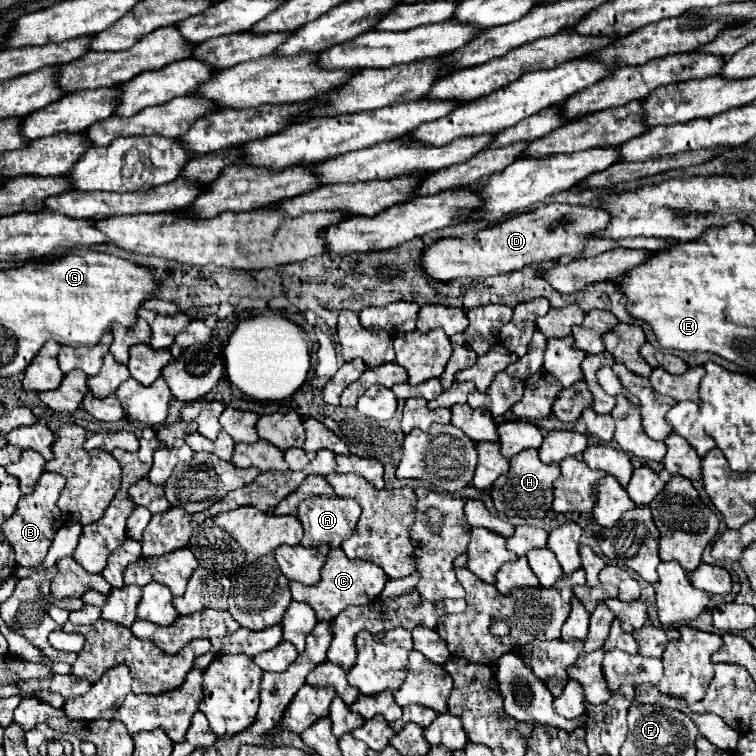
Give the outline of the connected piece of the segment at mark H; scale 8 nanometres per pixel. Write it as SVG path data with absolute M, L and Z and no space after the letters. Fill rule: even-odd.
M523 450L519 456L511 460L511 468L507 474L499 476L493 484L493 504L495 510L507 518L533 518L543 520L551 510L553 500L553 484L559 478L557 464L543 464L539 460L537 450Z

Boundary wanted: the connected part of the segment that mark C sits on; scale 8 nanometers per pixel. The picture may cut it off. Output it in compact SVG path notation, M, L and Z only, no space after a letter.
M331 550L323 566L319 584L305 586L299 582L289 582L289 588L291 588L291 596L295 602L305 602L315 610L317 620L333 620L341 610L349 606L365 606L373 602L381 594L385 582L387 582L387 576L377 564L349 560L343 550Z

